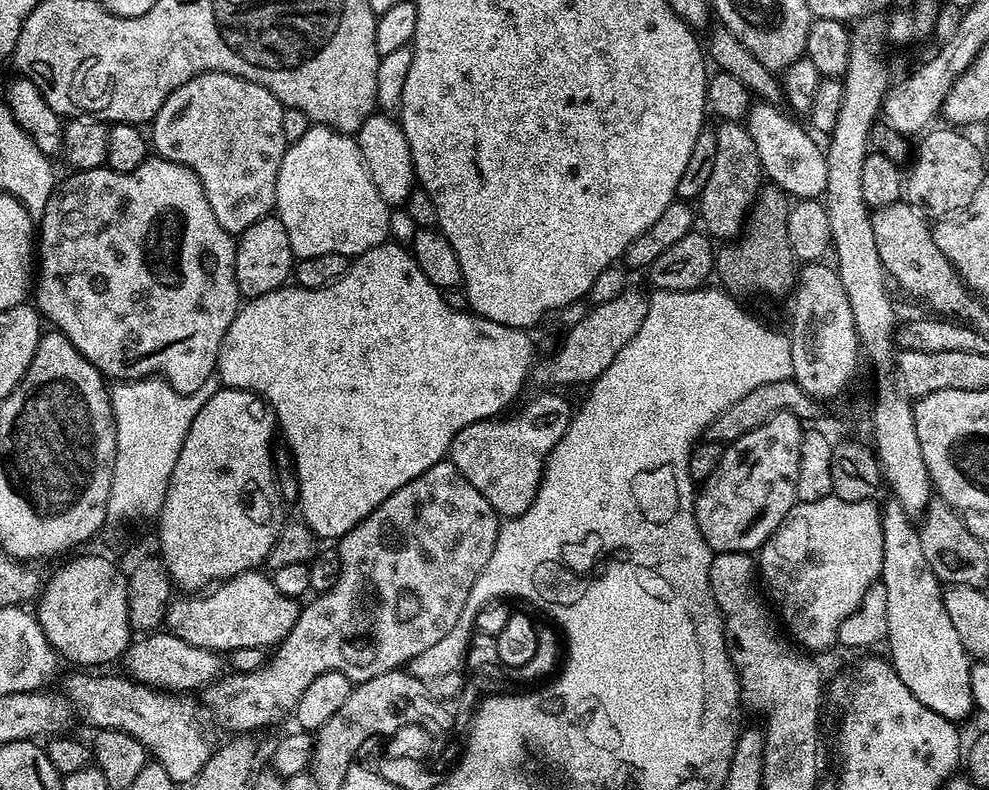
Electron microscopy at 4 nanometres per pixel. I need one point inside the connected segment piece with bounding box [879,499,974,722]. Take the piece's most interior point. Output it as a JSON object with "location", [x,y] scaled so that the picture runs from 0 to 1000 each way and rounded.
{"location":[937,828]}

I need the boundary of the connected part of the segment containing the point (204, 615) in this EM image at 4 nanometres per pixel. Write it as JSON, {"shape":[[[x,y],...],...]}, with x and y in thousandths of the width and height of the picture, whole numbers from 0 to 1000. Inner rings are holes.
{"shape":[[[263,722],[246,724],[219,738],[209,752],[186,752],[183,753],[186,754],[183,759],[181,757],[175,758],[170,767],[169,799],[184,808],[184,813],[192,813],[192,818],[210,820],[213,825],[223,828],[234,827],[237,820],[271,823],[282,816],[283,811],[291,806],[297,787],[303,781],[304,766],[296,756],[285,752],[285,747],[281,747],[281,742],[277,742],[274,728],[268,727],[266,729],[265,725],[266,723]]]}

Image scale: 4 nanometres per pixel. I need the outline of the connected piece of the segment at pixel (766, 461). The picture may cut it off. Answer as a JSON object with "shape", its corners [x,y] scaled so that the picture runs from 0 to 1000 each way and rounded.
{"shape":[[[788,522],[783,524],[770,539],[766,539],[762,544],[758,544],[750,554],[739,558],[732,567],[730,580],[726,585],[726,590],[716,601],[715,608],[707,614],[706,622],[703,624],[704,635],[704,659],[706,661],[706,671],[710,676],[710,681],[720,692],[721,700],[725,699],[755,699],[763,700],[772,690],[783,676],[783,671],[791,661],[791,656],[795,656],[795,651],[806,637],[805,632],[805,611],[808,605],[808,567],[811,551],[811,533],[809,528],[799,524],[798,522]]]}

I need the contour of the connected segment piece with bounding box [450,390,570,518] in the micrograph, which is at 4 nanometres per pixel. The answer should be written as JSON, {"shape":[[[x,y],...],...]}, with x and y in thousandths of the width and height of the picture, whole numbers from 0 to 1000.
{"shape":[[[561,495],[547,496],[550,497],[532,508],[523,522],[515,520],[505,529],[479,534],[463,544],[457,557],[457,587],[479,620],[489,627],[507,656],[527,653],[541,635],[553,580],[574,543],[576,516],[574,522],[573,509],[561,501],[558,497]]]}

